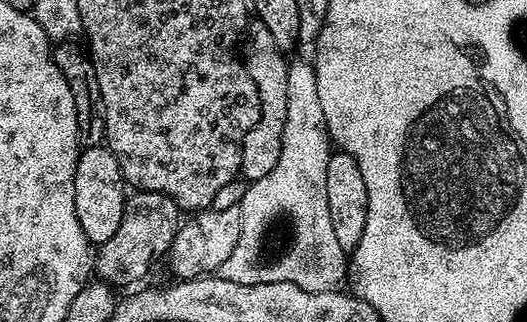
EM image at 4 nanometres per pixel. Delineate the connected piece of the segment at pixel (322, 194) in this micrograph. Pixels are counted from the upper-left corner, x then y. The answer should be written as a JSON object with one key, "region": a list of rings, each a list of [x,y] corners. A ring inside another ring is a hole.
{"region":[[[309,60],[294,61],[288,64],[288,116],[284,122],[284,135],[280,147],[280,160],[276,167],[264,175],[264,179],[249,182],[241,202],[242,226],[240,243],[232,250],[232,255],[224,259],[217,276],[232,283],[272,283],[291,281],[304,291],[328,293],[339,288],[342,280],[348,277],[348,253],[341,249],[336,233],[332,229],[331,216],[328,215],[327,168],[332,154],[330,127],[324,119],[321,99],[322,91],[316,71]],[[278,221],[286,221],[286,246],[271,261],[265,261],[266,248],[270,245],[270,232],[277,227]]]}

